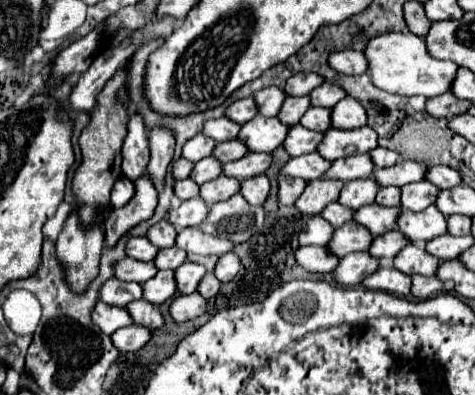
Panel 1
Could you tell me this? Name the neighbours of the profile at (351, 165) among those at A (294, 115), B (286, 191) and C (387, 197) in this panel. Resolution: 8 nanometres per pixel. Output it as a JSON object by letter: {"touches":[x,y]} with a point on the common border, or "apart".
{"A":"apart","B":"apart","C":"apart"}

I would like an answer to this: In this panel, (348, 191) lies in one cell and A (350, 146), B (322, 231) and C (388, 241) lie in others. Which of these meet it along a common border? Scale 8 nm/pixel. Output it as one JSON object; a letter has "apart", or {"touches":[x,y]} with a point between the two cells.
{"A":"apart","B":"apart","C":"apart"}

